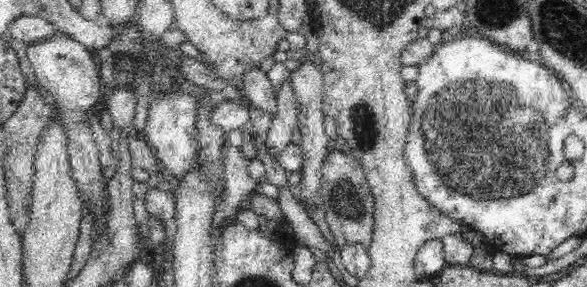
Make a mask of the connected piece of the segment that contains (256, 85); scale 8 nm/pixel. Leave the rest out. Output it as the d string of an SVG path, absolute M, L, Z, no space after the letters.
M249 68L241 81L243 81L242 91L253 106L271 114L271 117L275 117L278 97L275 96L273 84L267 74L261 68Z

